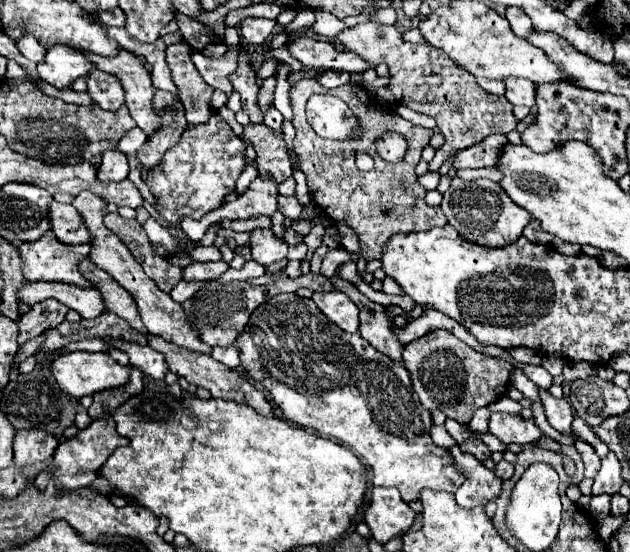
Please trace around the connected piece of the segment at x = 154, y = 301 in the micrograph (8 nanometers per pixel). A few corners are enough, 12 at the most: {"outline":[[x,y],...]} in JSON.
{"outline":[[82,192],[72,206],[92,234],[90,260],[132,294],[148,332],[210,354],[182,304],[160,292]]}

